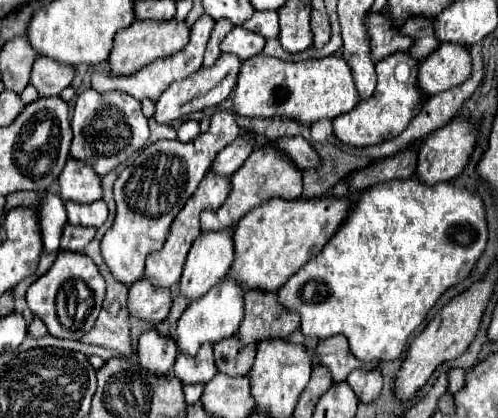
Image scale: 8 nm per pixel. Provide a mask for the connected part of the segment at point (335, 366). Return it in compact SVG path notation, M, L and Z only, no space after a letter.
M331 336L327 340L321 340L315 348L315 356L319 358L321 366L329 368L335 384L343 382L355 368L365 368L365 370L375 368L375 364L365 364L353 356L345 336Z

